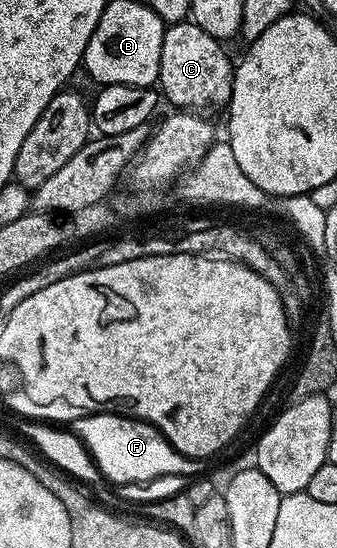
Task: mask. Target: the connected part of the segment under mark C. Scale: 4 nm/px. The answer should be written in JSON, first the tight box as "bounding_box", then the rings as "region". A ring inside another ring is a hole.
{"bounding_box":[159,22,234,110],"region":[[[182,22],[180,24],[168,25],[163,34],[163,50],[159,58],[159,92],[173,103],[172,107],[177,110],[205,110],[201,108],[224,109],[229,103],[233,93],[233,70],[234,61],[229,61],[225,53],[226,45],[216,40],[207,30],[203,30],[198,24]]]}

